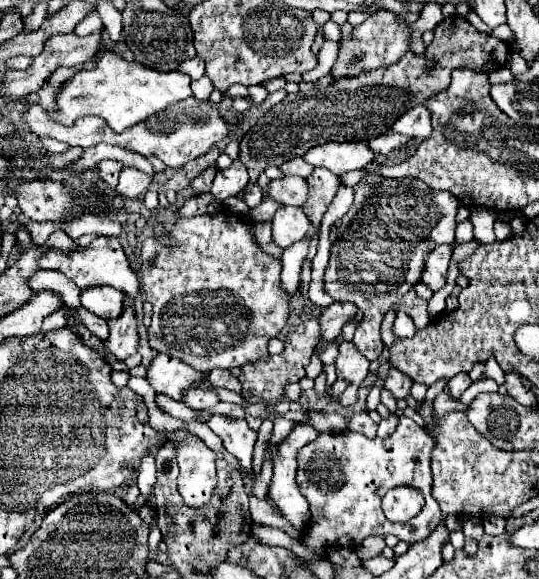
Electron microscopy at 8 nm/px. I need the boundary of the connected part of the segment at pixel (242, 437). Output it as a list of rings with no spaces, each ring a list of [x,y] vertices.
[[[213,415],[207,425],[221,437],[225,449],[239,459],[241,467],[251,473],[251,457],[253,445],[257,441],[257,431],[253,431],[245,419],[237,419],[231,415]]]

